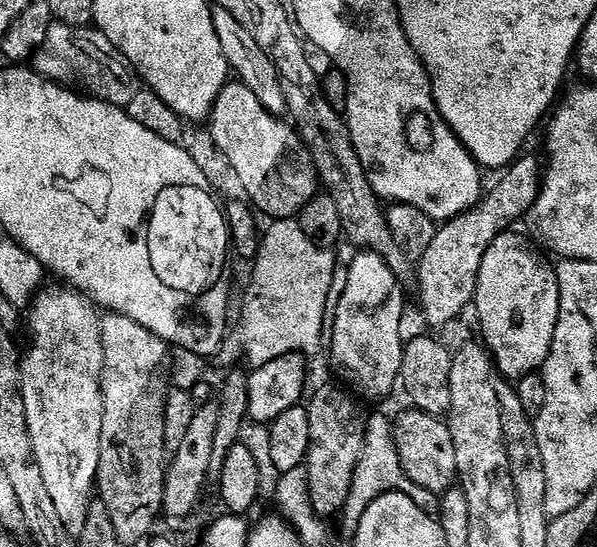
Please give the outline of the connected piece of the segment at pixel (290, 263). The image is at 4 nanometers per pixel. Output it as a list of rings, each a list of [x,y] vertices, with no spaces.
[[[279,218],[273,220],[266,233],[261,236],[260,245],[253,260],[254,271],[250,285],[242,305],[242,317],[235,337],[225,338],[221,345],[223,352],[242,350],[251,368],[260,368],[276,358],[287,354],[312,353],[321,350],[322,323],[325,303],[330,291],[331,279],[336,266],[333,250],[317,247],[306,237],[301,225],[293,218]]]

